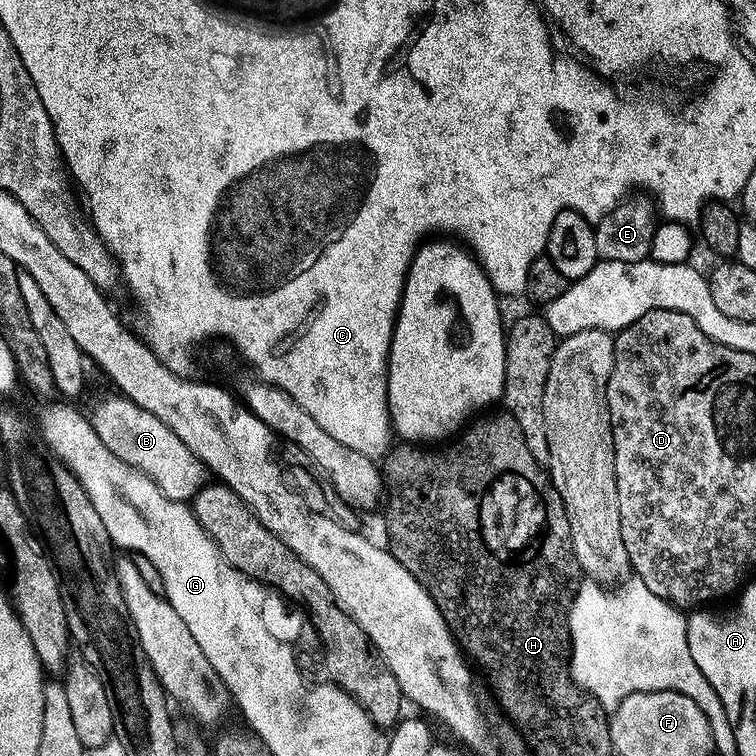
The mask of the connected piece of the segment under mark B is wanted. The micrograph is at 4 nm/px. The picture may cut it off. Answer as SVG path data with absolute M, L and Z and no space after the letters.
M112 394L109 400L102 401L90 412L90 421L104 445L130 466L146 473L159 486L162 494L166 494L166 498L191 501L209 483L208 469L188 449L186 442L182 442L182 438L178 438L178 434L174 434L174 430L166 426L162 418L154 418L150 410L142 410L142 406L138 406L127 396Z

